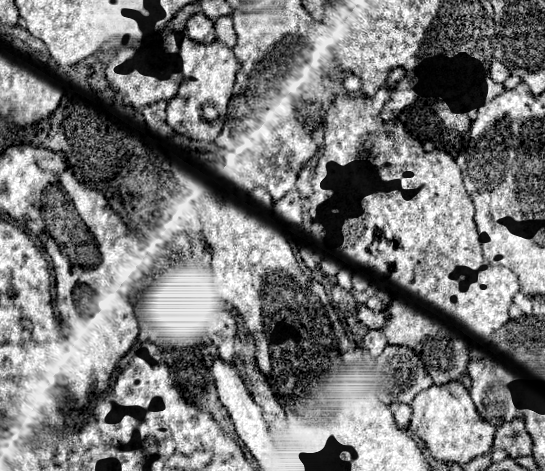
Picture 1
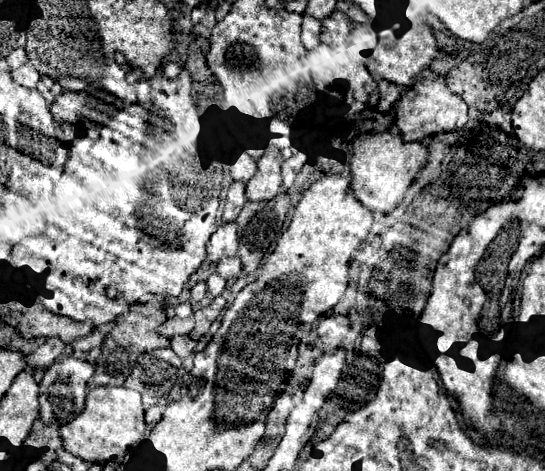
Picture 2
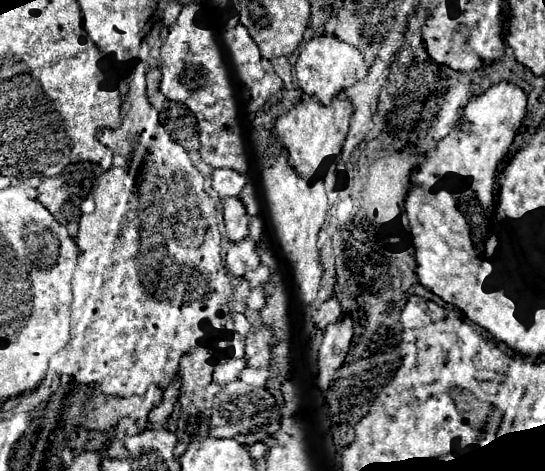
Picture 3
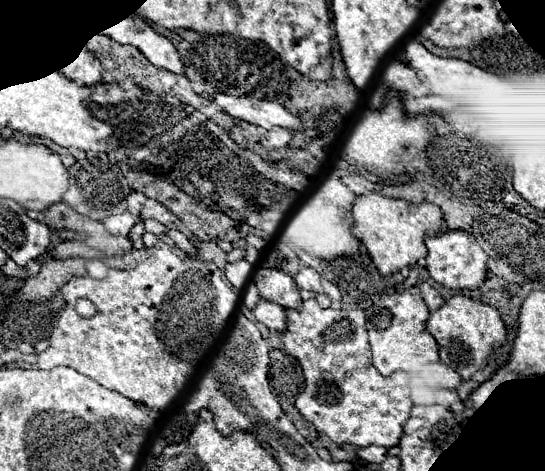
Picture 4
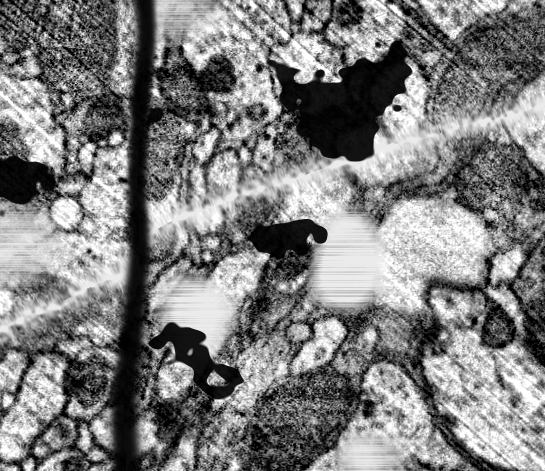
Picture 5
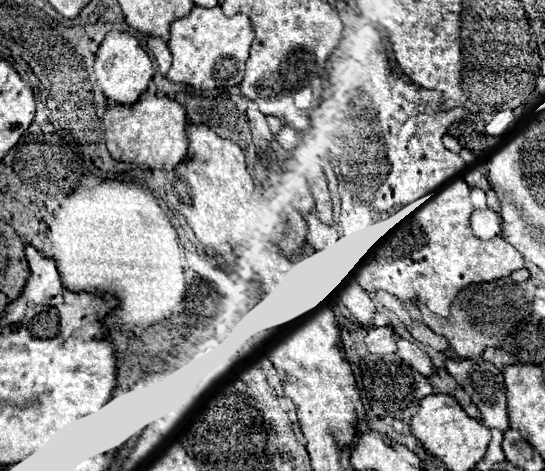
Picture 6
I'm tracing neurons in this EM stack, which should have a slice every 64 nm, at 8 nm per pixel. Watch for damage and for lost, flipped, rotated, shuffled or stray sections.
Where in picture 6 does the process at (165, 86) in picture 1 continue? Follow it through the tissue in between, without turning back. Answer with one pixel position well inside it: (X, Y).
(151, 0)

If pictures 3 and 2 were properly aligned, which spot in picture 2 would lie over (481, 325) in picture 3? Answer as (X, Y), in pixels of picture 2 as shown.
(449, 399)

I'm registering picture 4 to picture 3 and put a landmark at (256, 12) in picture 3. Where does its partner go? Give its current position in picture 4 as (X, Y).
(457, 350)

